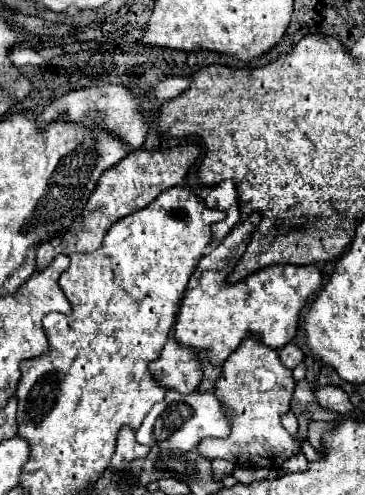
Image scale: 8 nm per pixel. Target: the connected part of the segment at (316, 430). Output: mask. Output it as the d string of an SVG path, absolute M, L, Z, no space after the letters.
M312 422L308 428L308 442L314 448L322 448L322 434L332 430L332 428L334 428L332 422Z

